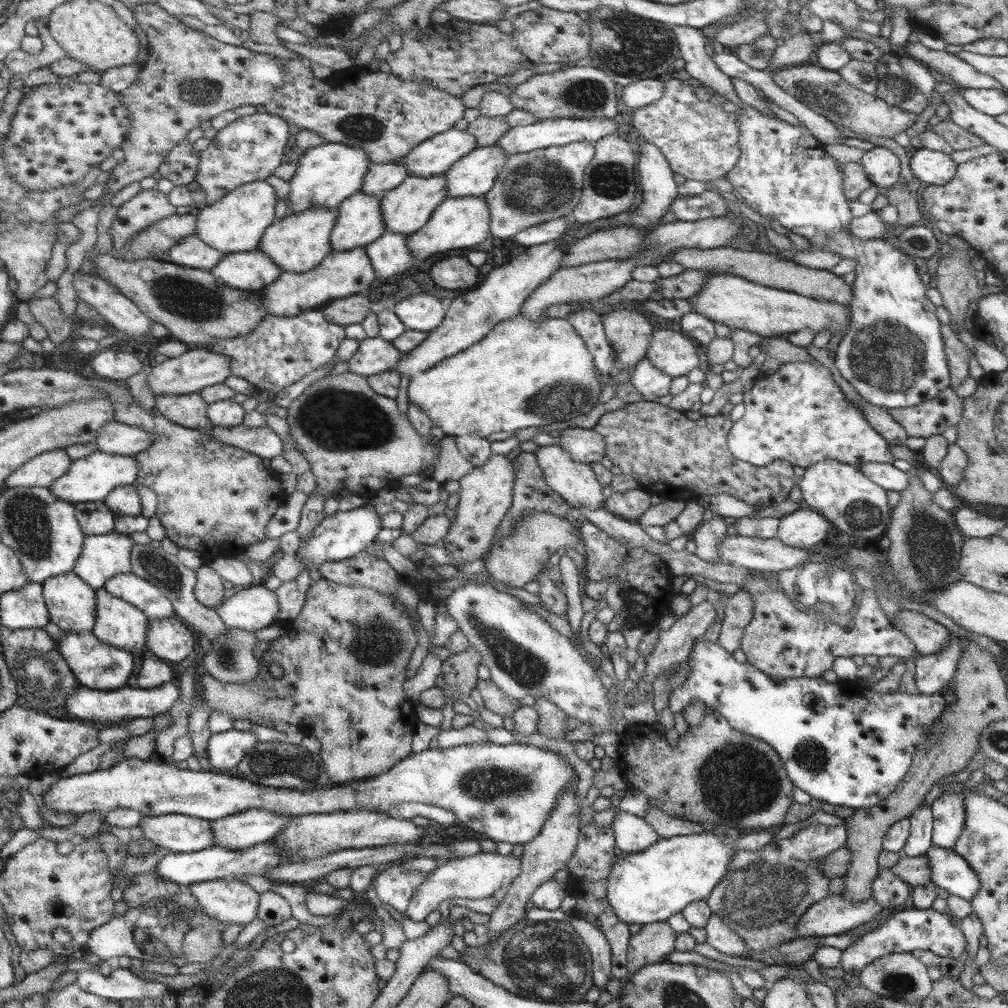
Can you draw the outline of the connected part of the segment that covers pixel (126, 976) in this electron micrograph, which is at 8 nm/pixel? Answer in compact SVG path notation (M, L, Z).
M130 968L116 969L110 976L104 976L99 969L78 972L76 982L80 983L84 990L113 1001L135 1002L137 998L143 996L160 1000L162 996L174 992L173 988L163 983L141 979L135 970Z

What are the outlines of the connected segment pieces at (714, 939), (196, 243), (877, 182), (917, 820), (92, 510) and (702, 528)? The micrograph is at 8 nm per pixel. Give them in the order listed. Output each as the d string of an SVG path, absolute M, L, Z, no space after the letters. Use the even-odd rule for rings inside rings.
M717 914L711 915L705 926L708 939L706 942L722 954L728 956L749 956L749 946L732 929L728 929Z
M196 235L184 238L178 245L167 252L167 261L178 266L210 271L224 258L223 252L208 246Z
M874 146L861 159L867 177L878 188L891 189L901 180L898 156L886 147Z
M920 806L909 817L911 829L901 854L910 857L925 856L933 845L933 812L930 807Z
M81 502L76 504L83 529L89 535L110 534L117 530L119 515L104 502Z
M714 514L711 520L703 521L690 535L697 546L695 554L713 564L722 561L718 549L721 540L727 535L726 532L727 524L723 517Z

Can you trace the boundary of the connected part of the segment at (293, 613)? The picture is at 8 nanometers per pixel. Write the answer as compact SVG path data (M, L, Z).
M305 568L296 577L296 580L283 582L282 585L276 589L278 612L275 617L278 623L289 623L300 614L311 580L312 576L308 573L308 569Z

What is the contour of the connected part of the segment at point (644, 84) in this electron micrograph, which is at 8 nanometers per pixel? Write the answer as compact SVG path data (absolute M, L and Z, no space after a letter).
M644 79L633 82L622 88L624 108L631 113L634 109L648 106L660 100L664 91L664 79Z

